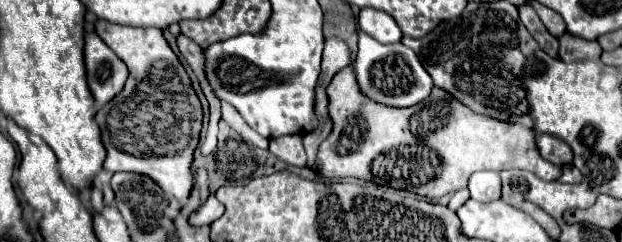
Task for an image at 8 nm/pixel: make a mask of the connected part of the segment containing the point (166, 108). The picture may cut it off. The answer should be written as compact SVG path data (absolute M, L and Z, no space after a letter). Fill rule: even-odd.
M106 20L96 22L96 34L104 40L106 46L114 50L114 54L128 66L128 80L120 94L114 100L104 104L96 112L96 124L100 126L102 144L106 148L104 168L112 174L116 172L136 172L152 178L166 194L174 196L176 200L186 200L192 188L192 154L196 150L200 138L200 120L202 120L202 106L192 90L190 78L184 72L178 56L172 52L168 42L162 36L160 28L134 28L134 26L118 26Z

